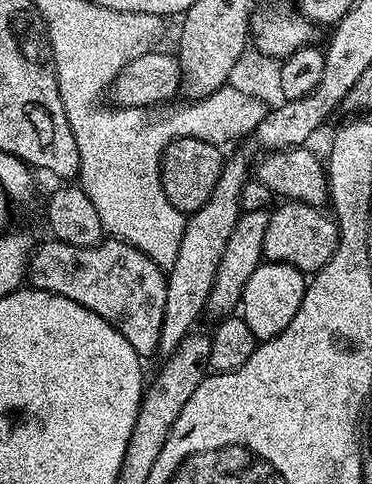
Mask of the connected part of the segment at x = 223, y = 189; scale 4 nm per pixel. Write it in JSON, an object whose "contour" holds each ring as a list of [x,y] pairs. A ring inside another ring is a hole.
{"contour":[[[231,159],[225,162],[222,173],[218,177],[218,185],[214,185],[214,193],[202,209],[191,212],[184,225],[184,236],[178,245],[178,257],[174,257],[174,265],[167,268],[167,285],[165,312],[162,313],[161,337],[159,350],[171,353],[184,337],[197,326],[200,314],[205,314],[210,289],[214,285],[214,277],[218,273],[218,265],[222,261],[222,253],[226,253],[226,241],[230,241],[230,233],[234,233],[236,220],[240,218],[240,194],[244,184],[250,178],[250,163],[244,159]]]}

